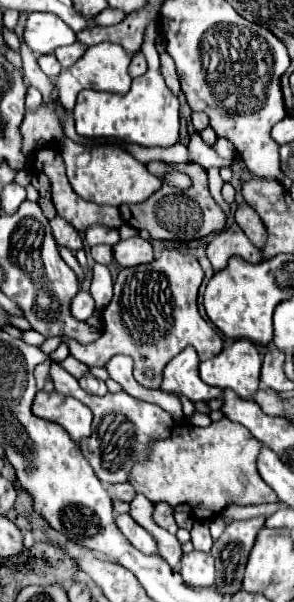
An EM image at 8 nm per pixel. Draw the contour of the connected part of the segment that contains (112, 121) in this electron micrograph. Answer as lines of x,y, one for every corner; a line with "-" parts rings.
157,21
147,25
143,53
151,53
149,71
143,77
133,79
131,91
125,95
107,93
107,91
93,91
85,89
79,93
73,119
75,131
81,137
115,137
127,143
137,143
143,147
169,147
179,141
179,101
165,85
159,73
159,55
155,49
155,37
159,35

